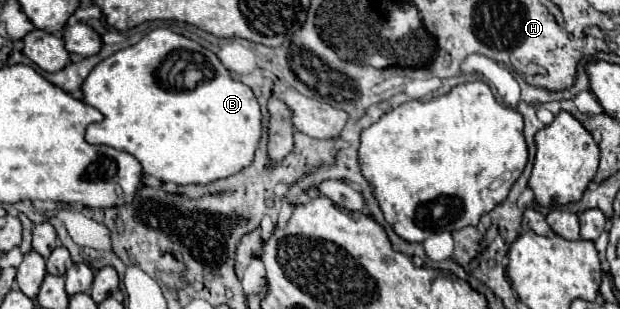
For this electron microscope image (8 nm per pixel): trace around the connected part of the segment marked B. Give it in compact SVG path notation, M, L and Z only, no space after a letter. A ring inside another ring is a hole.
M165 27L147 33L137 45L101 61L85 79L83 93L83 101L105 115L101 123L87 127L87 141L129 151L141 161L143 173L167 183L205 185L249 167L263 133L263 113L253 89L233 79L213 51Z

